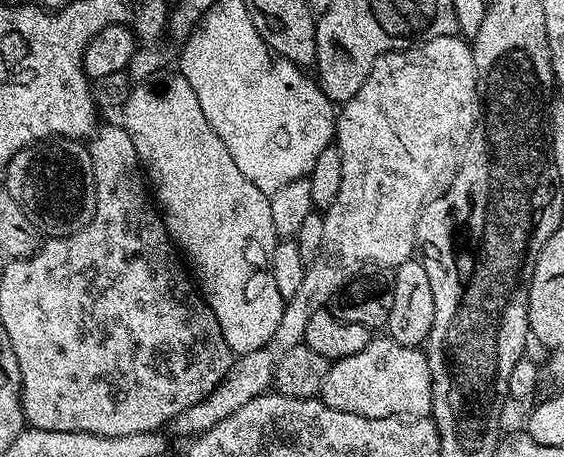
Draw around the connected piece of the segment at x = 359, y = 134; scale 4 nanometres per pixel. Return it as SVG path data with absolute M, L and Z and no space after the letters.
M457 35L435 37L405 51L389 51L377 58L359 93L355 93L351 101L344 103L337 117L335 145L343 157L343 181L339 197L335 197L335 201L323 212L323 245L319 249L319 257L315 257L315 261L306 266L303 282L295 292L295 297L285 300L283 321L279 321L275 337L271 337L271 341L267 341L267 345L263 345L263 349L255 353L236 356L223 381L215 385L213 392L203 397L203 401L191 405L191 409L183 409L183 413L173 419L171 430L175 434L189 435L188 437L202 435L219 425L219 421L223 421L225 417L231 417L235 409L243 409L247 401L266 394L273 387L279 361L283 361L283 357L287 357L287 352L291 349L305 342L307 321L311 321L313 314L326 310L329 298L337 292L343 279L341 263L395 269L414 258L419 213L434 192L456 171L478 118L477 66L473 60L472 46L464 38Z

